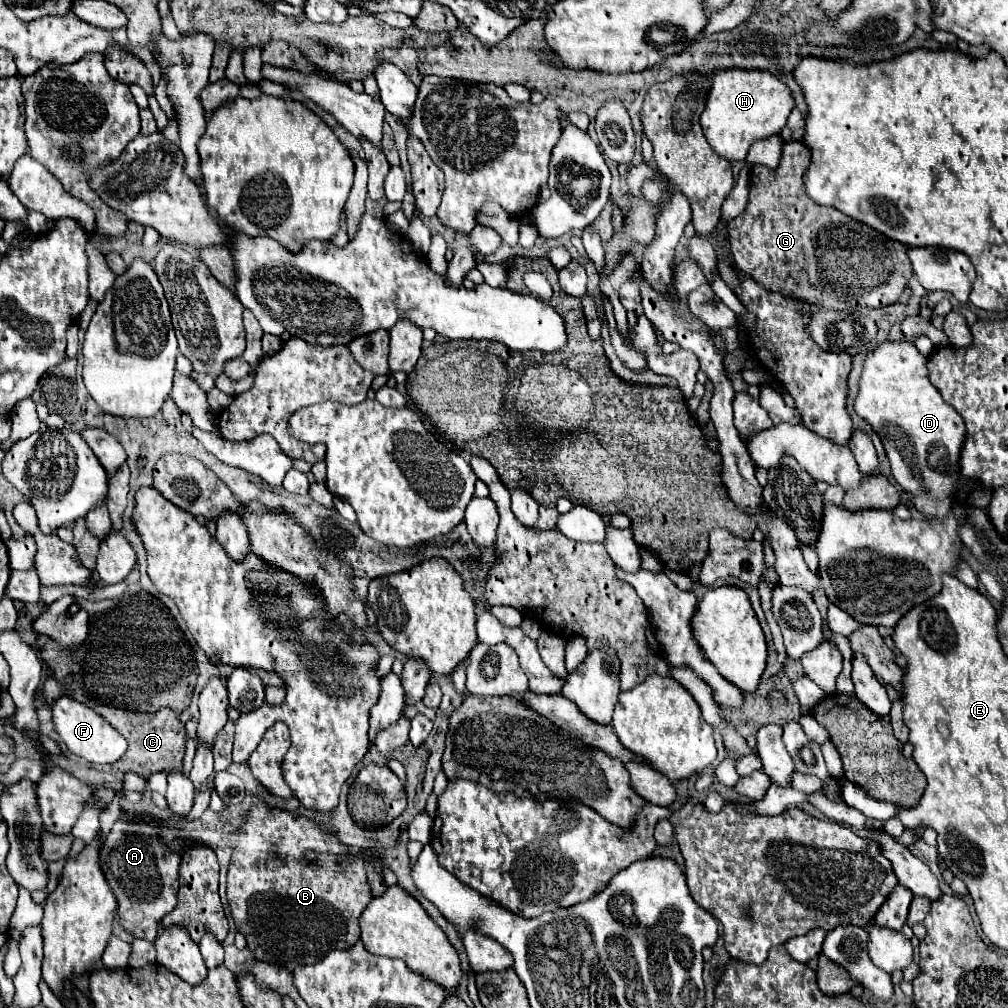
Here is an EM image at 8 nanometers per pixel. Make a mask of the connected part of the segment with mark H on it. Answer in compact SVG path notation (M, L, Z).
M719 69L713 75L711 89L707 93L705 111L701 113L701 127L707 143L715 153L727 161L743 161L751 143L757 139L779 133L793 109L793 97L789 89L767 71L743 71L743 69Z

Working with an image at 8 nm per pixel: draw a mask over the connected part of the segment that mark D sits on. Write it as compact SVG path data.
M883 341L873 351L867 353L863 363L863 373L859 379L859 393L855 397L855 413L865 419L873 431L881 437L887 459L891 463L891 473L895 481L915 495L915 507L927 517L941 517L951 507L957 483L959 483L959 451L965 439L965 423L957 411L943 401L939 391L931 385L927 367L927 357L921 355L913 343L907 341Z

